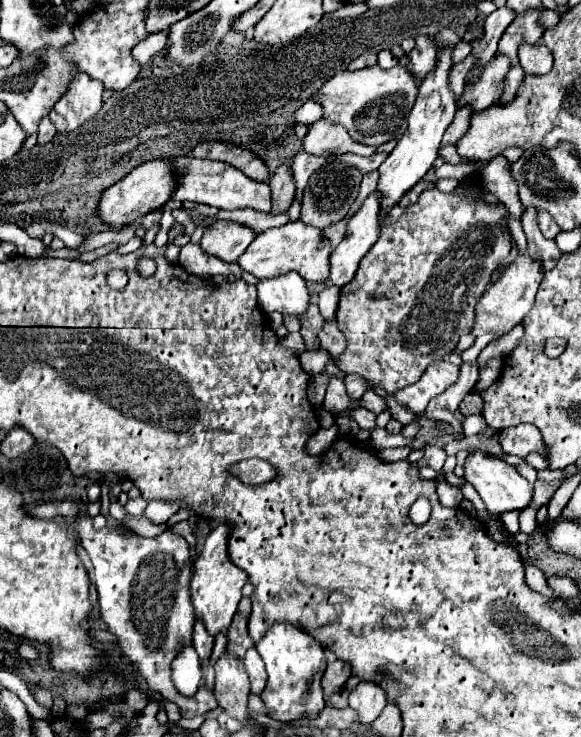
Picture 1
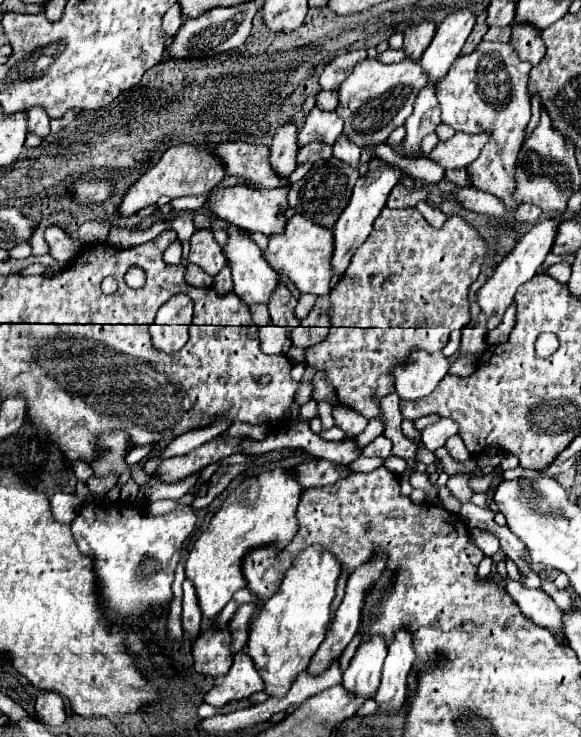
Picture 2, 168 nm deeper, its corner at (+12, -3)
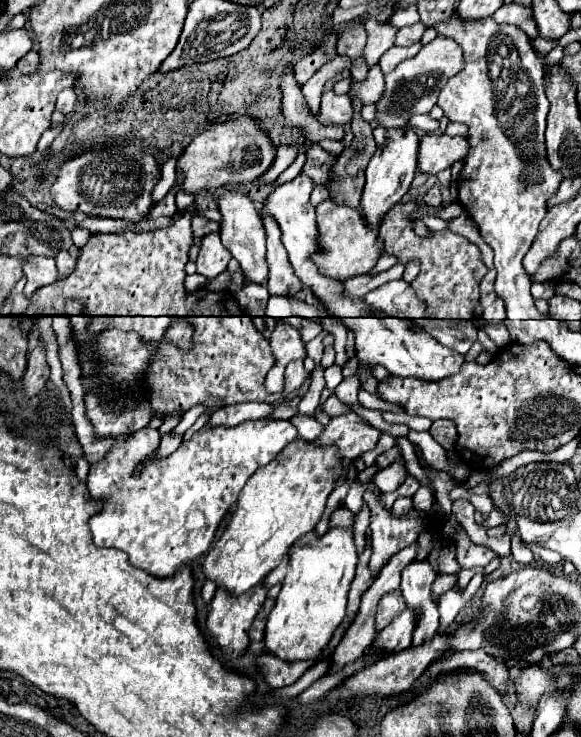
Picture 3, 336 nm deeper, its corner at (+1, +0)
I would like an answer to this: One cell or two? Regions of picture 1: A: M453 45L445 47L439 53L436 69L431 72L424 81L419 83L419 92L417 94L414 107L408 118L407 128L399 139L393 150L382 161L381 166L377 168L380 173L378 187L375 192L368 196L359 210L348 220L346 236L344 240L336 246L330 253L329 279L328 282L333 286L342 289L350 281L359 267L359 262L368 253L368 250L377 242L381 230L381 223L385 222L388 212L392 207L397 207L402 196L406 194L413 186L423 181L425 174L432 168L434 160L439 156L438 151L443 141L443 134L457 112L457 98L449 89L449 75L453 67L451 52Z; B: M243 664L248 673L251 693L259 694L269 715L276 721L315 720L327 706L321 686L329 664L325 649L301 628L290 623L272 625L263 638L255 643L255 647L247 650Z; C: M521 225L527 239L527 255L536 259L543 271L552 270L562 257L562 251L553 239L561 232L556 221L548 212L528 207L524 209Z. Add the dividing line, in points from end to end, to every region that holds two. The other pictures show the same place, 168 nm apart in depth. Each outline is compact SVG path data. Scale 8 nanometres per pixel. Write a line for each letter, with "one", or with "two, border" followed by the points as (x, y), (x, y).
A: two, border (375, 190), (379, 203), (378, 219), (381, 222)
B: two, border (255, 647), (264, 664), (266, 674), (264, 687), (259, 694)
C: two, border (538, 212), (536, 214), (538, 228), (547, 238), (552, 239)

